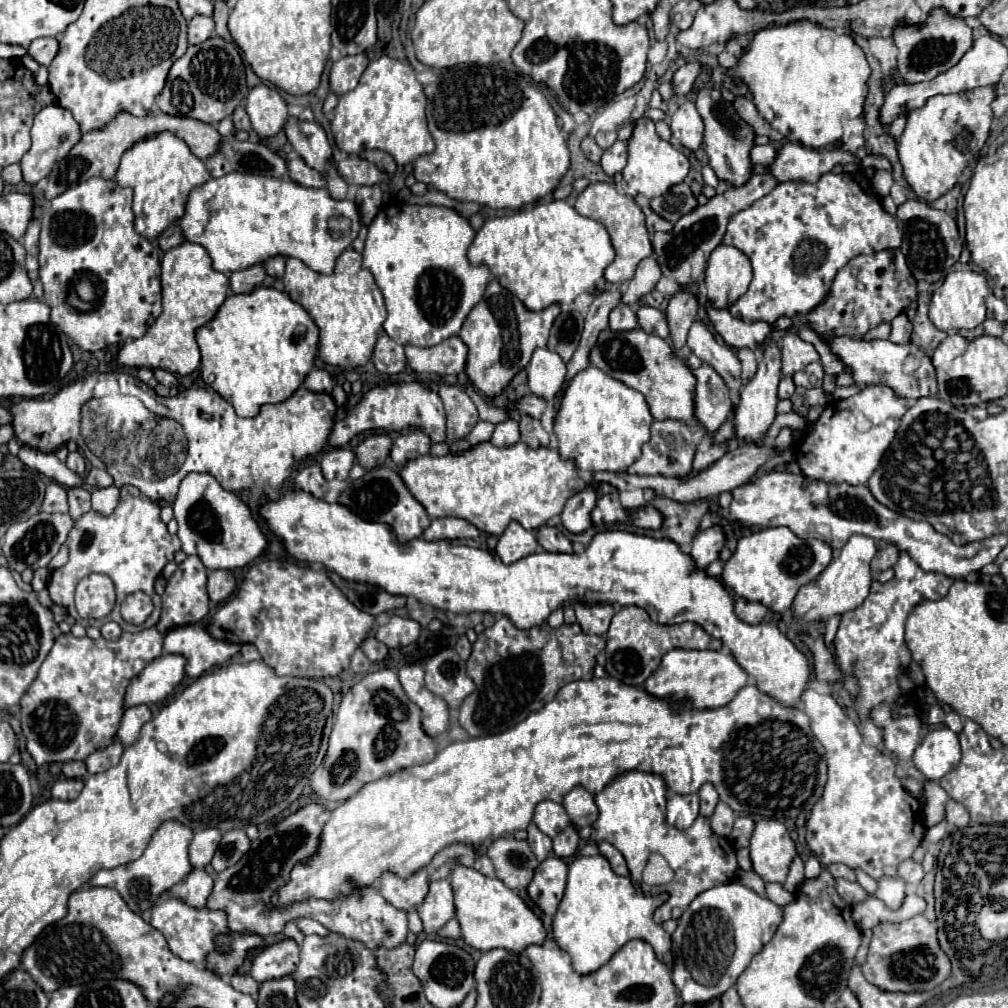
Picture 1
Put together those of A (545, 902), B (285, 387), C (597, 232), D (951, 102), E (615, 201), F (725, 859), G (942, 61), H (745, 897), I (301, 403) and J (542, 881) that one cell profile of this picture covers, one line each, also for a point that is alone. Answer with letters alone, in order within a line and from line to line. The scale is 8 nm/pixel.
A J
B
C
D
E
F
G
H
I

